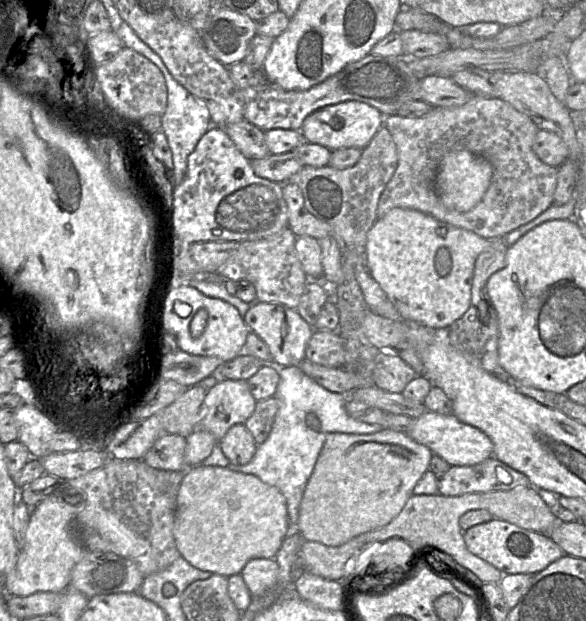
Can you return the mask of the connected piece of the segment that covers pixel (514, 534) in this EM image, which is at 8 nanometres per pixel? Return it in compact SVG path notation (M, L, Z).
M500 519L472 526L463 532L463 539L468 550L494 566L503 575L536 574L544 570L565 552L544 534L520 528Z

